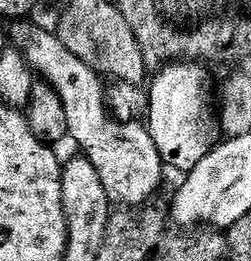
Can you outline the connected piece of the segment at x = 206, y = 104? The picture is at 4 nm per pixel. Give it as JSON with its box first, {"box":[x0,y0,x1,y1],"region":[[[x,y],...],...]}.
{"box":[146,61,222,175],"region":[[[190,61],[163,66],[151,78],[151,81],[153,80],[152,86],[150,86],[150,81],[146,89],[148,94],[148,109],[146,112],[148,134],[150,139],[154,139],[154,147],[158,147],[158,155],[162,159],[165,170],[172,172],[173,169],[174,172],[180,173],[179,175],[187,175],[194,167],[198,167],[198,163],[202,163],[202,159],[206,159],[206,155],[210,155],[210,151],[216,148],[222,137],[220,122],[214,112],[212,81],[208,78],[208,73],[204,69],[207,68],[203,64]]]}

